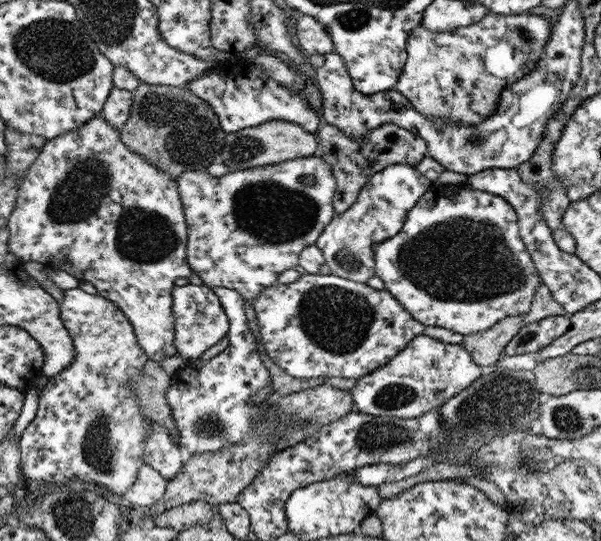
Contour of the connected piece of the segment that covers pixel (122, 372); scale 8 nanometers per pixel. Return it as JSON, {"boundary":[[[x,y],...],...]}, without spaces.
{"boundary":[[[80,287],[74,288],[64,292],[64,299],[59,304],[59,314],[64,324],[64,327],[69,332],[70,337],[77,353],[74,363],[70,364],[66,370],[56,374],[56,376],[48,377],[48,384],[40,390],[38,399],[38,410],[36,417],[28,427],[24,430],[24,434],[20,437],[19,448],[21,452],[20,470],[24,476],[34,480],[45,480],[46,482],[53,482],[56,485],[67,484],[72,482],[72,477],[78,477],[80,480],[92,483],[103,484],[104,488],[108,490],[110,496],[116,500],[124,496],[126,491],[131,490],[138,478],[140,467],[144,465],[144,437],[148,435],[149,430],[152,428],[152,422],[145,418],[144,410],[132,390],[134,381],[140,380],[142,369],[148,361],[147,355],[139,348],[137,338],[134,334],[133,327],[126,319],[126,316],[106,298],[97,295],[90,295],[83,292]]]}

